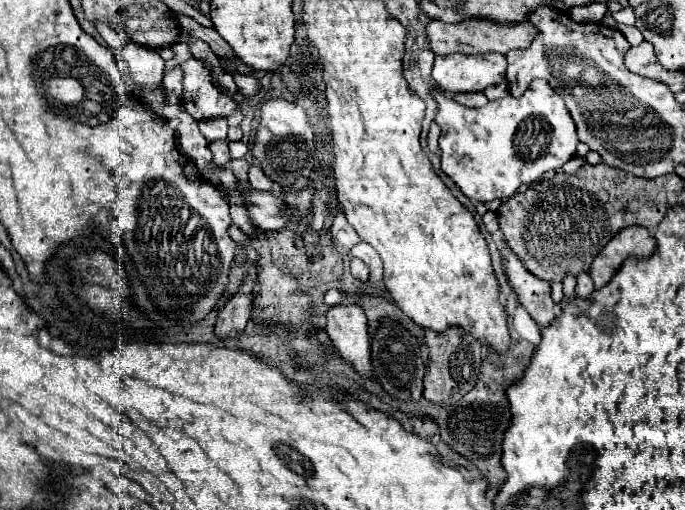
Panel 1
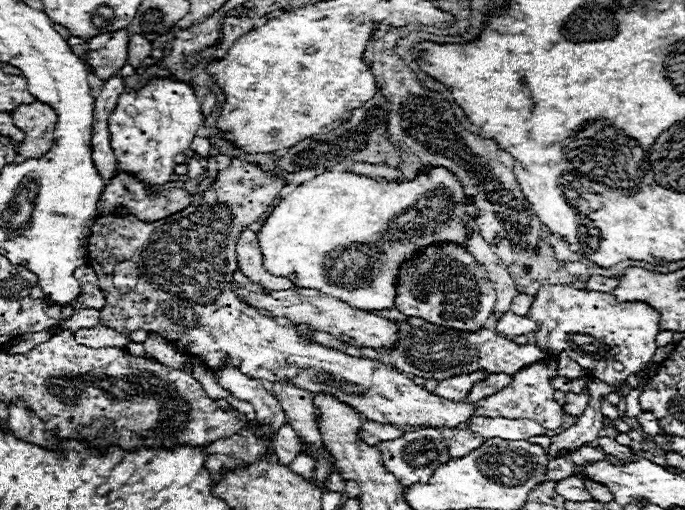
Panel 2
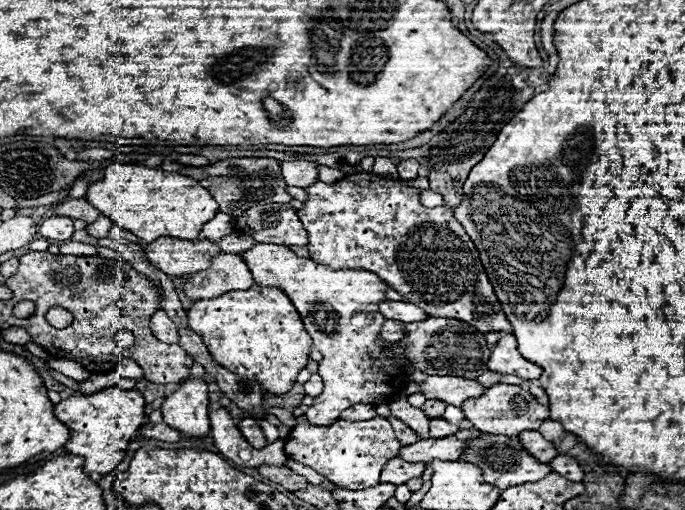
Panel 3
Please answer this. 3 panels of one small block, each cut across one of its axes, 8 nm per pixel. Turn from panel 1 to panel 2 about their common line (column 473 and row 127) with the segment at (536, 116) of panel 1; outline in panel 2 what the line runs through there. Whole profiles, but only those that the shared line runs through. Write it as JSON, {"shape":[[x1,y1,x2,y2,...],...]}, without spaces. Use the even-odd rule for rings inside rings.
{"shape":[[160,78,132,92,122,92,108,118,110,146,118,170,136,174,146,184,162,186,174,172,174,156,184,152,202,124,200,100,194,90,174,78]]}

